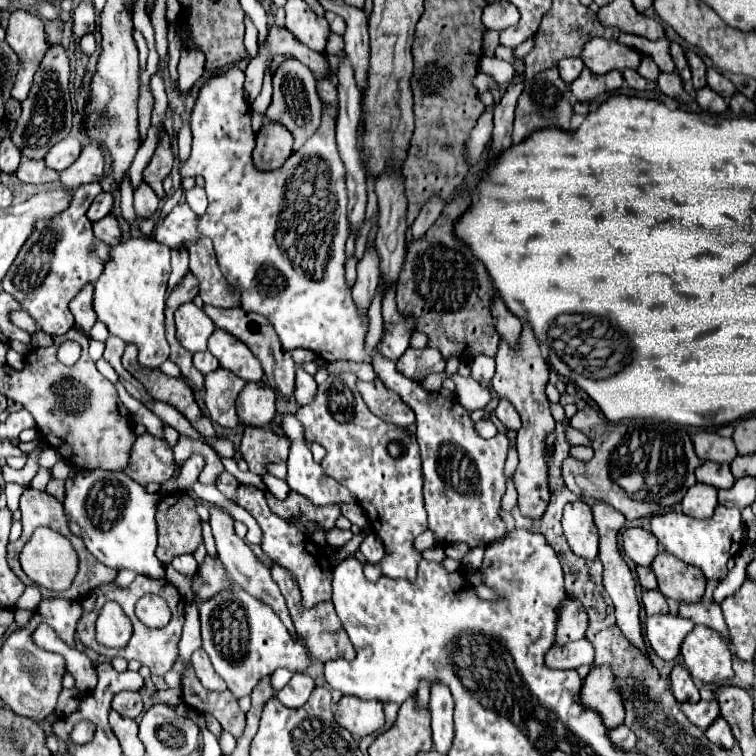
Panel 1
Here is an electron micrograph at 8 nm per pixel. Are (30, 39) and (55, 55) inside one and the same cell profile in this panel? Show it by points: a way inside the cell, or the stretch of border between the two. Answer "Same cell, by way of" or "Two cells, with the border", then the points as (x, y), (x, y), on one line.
Two cells, with the border (20, 101), (24, 101), (24, 98), (28, 97), (34, 74), (37, 72), (49, 44)

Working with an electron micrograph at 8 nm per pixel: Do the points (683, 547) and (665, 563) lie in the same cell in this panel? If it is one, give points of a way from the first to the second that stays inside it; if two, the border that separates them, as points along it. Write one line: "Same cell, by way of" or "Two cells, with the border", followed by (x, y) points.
Two cells, with the border (661, 549), (668, 551), (686, 564), (697, 566), (704, 573), (707, 580)

